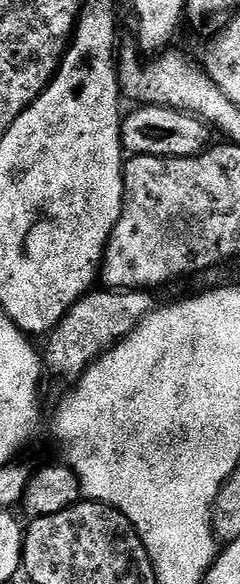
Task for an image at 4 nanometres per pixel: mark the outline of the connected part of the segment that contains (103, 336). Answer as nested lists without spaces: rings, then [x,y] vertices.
[[[102,287],[101,292],[98,290],[90,290],[84,296],[79,298],[79,302],[75,302],[75,306],[71,306],[71,310],[63,317],[60,324],[48,333],[47,341],[49,345],[43,351],[43,364],[53,376],[58,376],[61,380],[69,380],[68,382],[75,382],[81,376],[82,372],[87,371],[91,364],[108,348],[113,348],[120,340],[127,334],[131,334],[131,330],[135,330],[135,326],[147,313],[152,312],[155,307],[153,301],[154,293],[149,290],[142,290],[140,288],[106,288]]]

